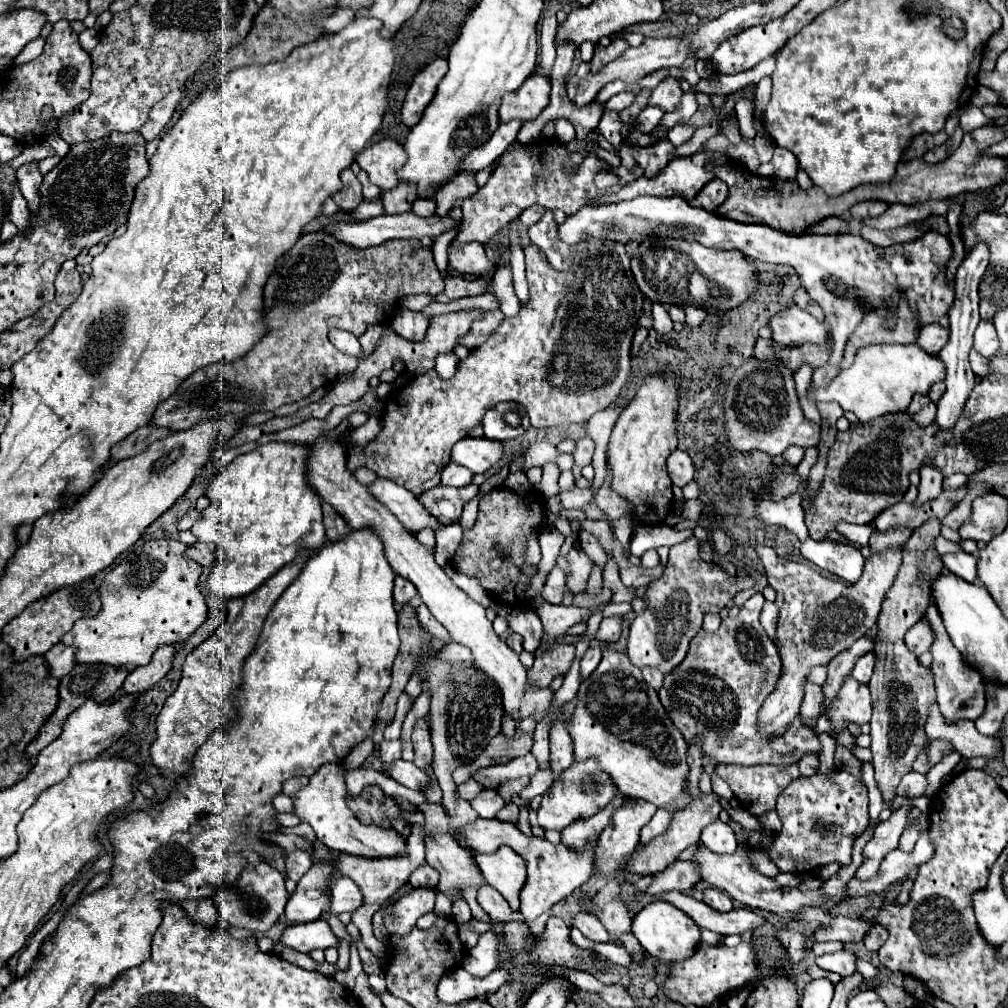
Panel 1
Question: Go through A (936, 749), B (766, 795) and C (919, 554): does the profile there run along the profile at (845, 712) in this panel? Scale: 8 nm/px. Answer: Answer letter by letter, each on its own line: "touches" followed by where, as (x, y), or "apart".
A: apart
B: apart
C: touches (871, 701)

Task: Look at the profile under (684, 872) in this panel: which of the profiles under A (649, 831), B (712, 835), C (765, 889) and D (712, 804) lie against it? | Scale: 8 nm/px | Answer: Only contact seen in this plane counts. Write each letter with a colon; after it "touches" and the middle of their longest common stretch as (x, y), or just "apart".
A: apart
B: apart
C: touches (698, 867)
D: touches (665, 868)

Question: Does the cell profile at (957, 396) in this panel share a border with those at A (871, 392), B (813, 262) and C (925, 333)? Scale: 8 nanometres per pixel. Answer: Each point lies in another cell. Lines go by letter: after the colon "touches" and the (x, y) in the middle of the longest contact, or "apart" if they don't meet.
A: touches (943, 366)
B: touches (954, 298)
C: touches (945, 342)

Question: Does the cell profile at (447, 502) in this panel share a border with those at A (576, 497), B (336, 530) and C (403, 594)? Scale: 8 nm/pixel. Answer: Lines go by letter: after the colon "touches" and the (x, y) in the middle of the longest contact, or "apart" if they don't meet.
A: apart
B: apart
C: apart

